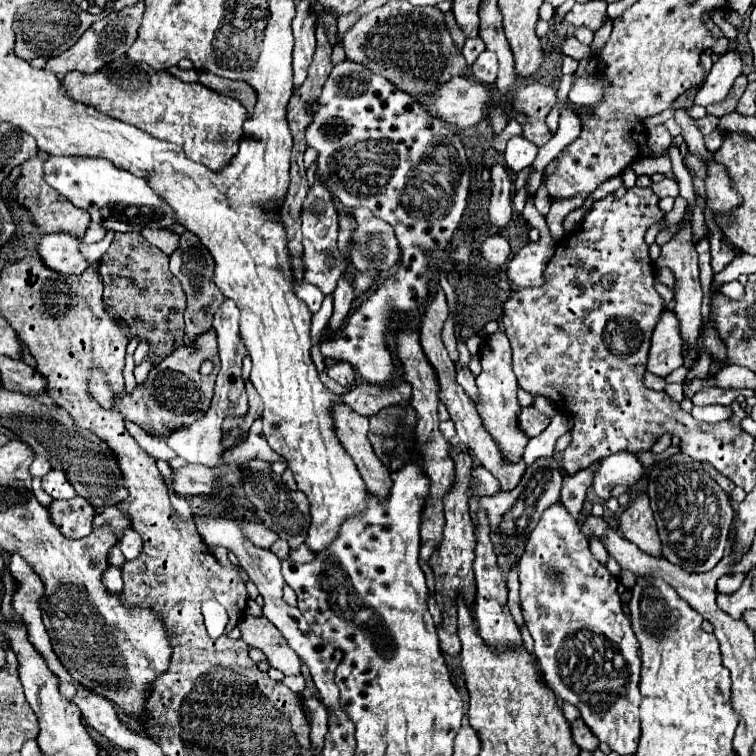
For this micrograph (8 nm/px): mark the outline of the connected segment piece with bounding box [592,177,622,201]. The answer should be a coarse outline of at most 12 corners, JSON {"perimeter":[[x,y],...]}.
{"perimeter":[[622,177],[608,179],[592,193],[598,201],[622,187]]}

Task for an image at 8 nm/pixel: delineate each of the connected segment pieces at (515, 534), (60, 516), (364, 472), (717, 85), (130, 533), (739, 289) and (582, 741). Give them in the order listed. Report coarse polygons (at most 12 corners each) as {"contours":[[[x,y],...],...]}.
{"contours":[[[560,457],[536,459],[516,489],[480,499],[498,567],[518,565],[544,509],[560,503]],[[82,497],[52,501],[54,525],[68,539],[92,531],[94,507]],[[332,403],[336,437],[368,491],[386,497],[390,471],[366,439],[368,417]],[[736,49],[722,55],[698,89],[694,103],[726,99],[742,73]],[[134,529],[124,533],[120,549],[128,561],[136,559],[144,543]],[[737,280],[721,285],[719,290],[734,300],[743,298],[744,286]],[[582,719],[572,725],[574,743],[584,751],[596,751],[600,741]]]}

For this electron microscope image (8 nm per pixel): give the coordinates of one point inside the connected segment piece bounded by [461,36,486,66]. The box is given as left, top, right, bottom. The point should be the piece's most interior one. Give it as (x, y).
(472, 48)

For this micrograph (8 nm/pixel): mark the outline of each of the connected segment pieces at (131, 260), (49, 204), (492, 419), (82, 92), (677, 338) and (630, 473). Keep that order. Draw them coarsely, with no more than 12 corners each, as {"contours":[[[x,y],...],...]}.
{"contours":[[[116,233],[100,265],[104,303],[128,335],[170,355],[186,295],[168,255]],[[44,157],[22,163],[16,199],[42,233],[78,237],[88,211],[72,207],[44,183]],[[502,331],[484,339],[480,417],[508,461],[528,437],[518,429],[518,381]],[[146,63],[70,71],[68,97],[220,171],[246,109]],[[666,309],[652,333],[648,371],[666,377],[684,363],[680,321]],[[620,451],[594,473],[594,491],[608,501],[616,485],[636,485],[642,461]]]}

